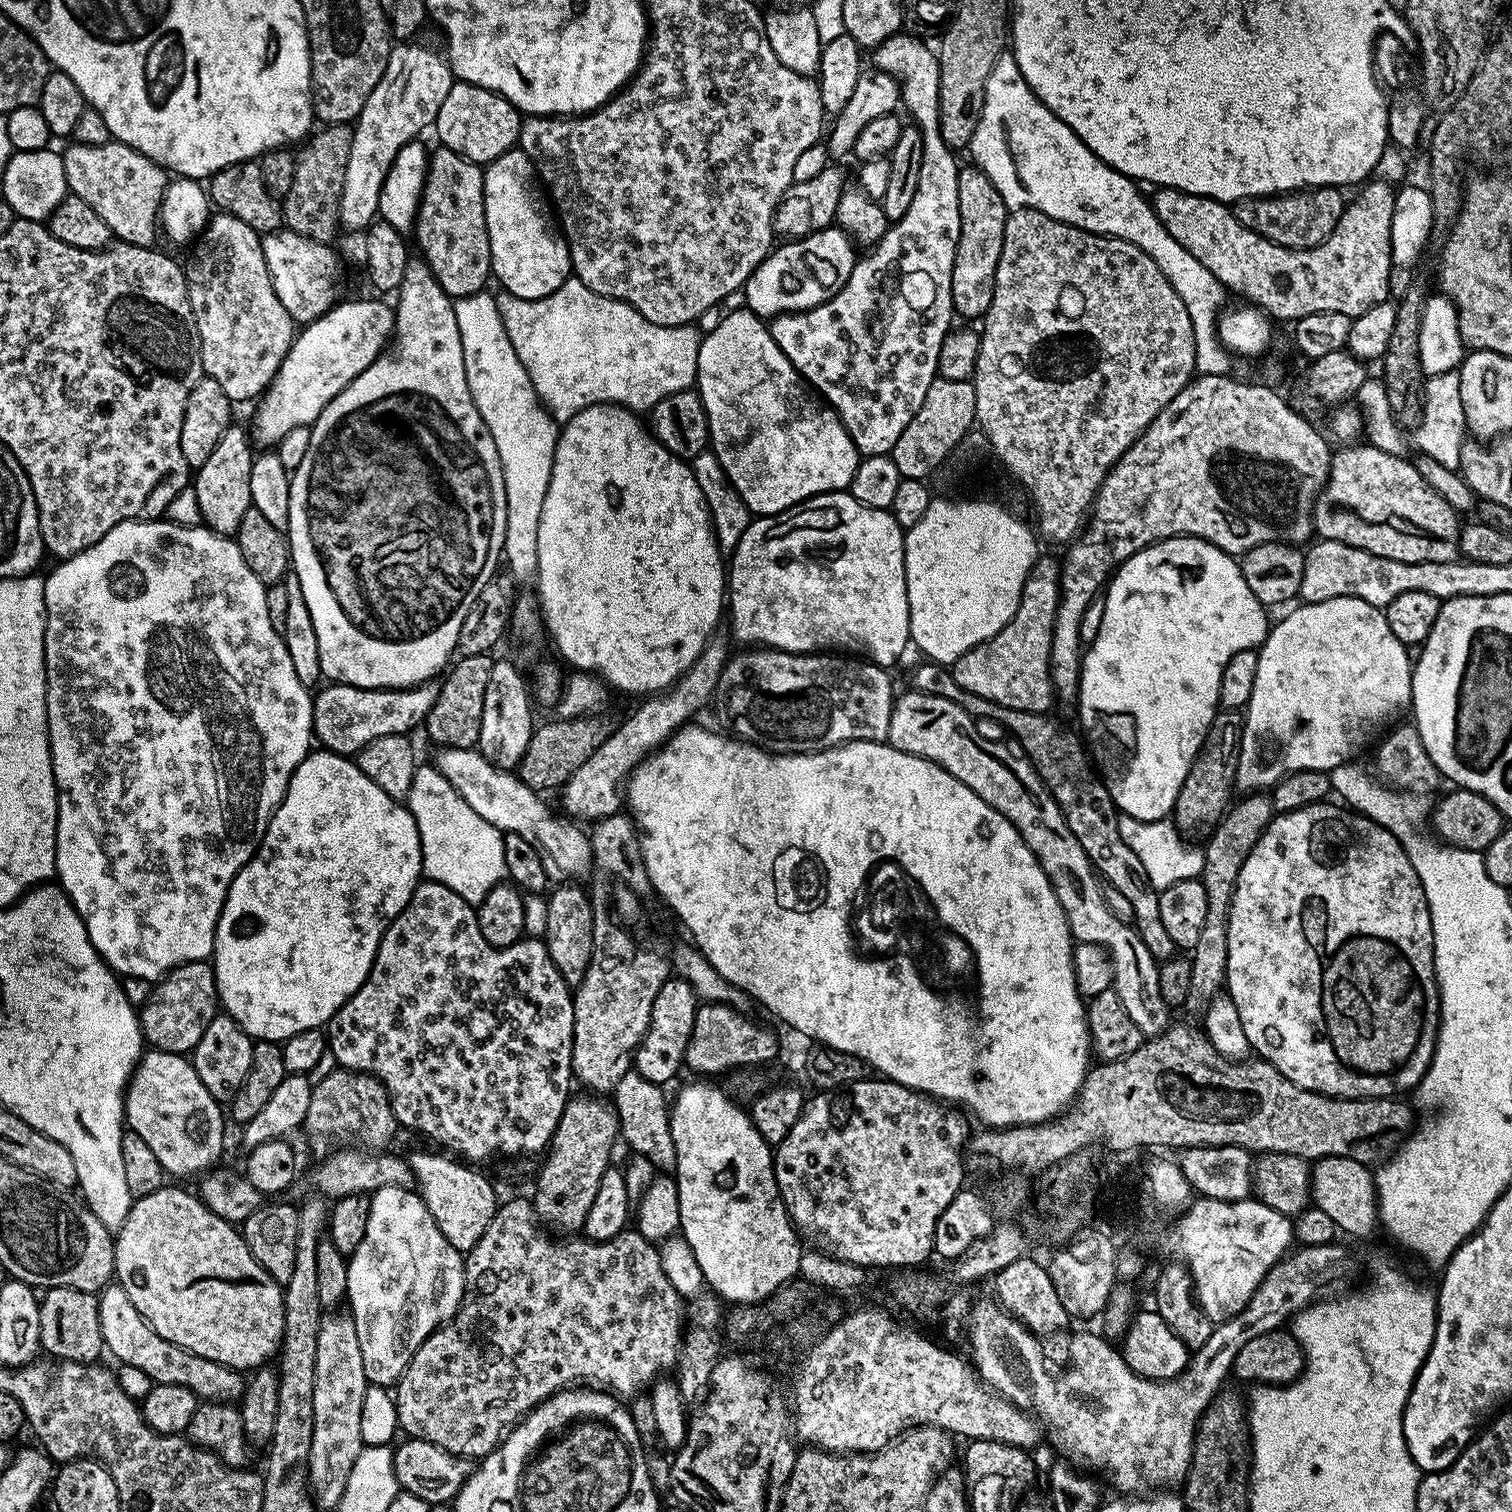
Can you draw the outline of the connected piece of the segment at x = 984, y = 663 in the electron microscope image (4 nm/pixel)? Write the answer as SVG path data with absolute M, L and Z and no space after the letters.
M1041 555L1036 561L1036 565L1030 570L1030 574L1024 583L1022 590L1022 598L1018 602L1018 610L1014 614L1012 621L1007 624L1002 631L996 636L990 637L977 648L971 648L966 654L962 654L958 659L950 665L950 671L954 682L958 682L958 686L962 686L962 690L970 690L970 694L978 694L978 698L986 698L995 704L1006 706L1010 710L1026 710L1027 712L1047 713L1048 707L1054 704L1054 693L1052 691L1052 675L1050 674L1050 654L1052 653L1052 635L1054 634L1054 622L1056 621L1056 611L1058 610L1058 602L1060 601L1060 570L1061 565L1056 564L1050 557Z

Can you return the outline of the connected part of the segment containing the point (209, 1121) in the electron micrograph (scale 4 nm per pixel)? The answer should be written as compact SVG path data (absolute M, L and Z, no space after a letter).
M145 1051L132 1069L124 1093L124 1118L127 1127L136 1132L138 1138L143 1138L150 1150L154 1150L158 1162L169 1177L199 1177L215 1165L212 1163L224 1152L224 1116L220 1113L220 1108L221 1101L213 1098L210 1090L202 1086L202 1078L198 1078L191 1059L178 1052Z

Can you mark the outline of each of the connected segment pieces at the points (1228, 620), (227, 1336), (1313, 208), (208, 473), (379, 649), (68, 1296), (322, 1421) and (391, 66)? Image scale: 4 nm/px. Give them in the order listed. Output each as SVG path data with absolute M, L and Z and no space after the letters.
M1171 536L1168 540L1159 540L1136 552L1129 560L1124 561L1115 569L1110 583L1106 588L1104 600L1104 613L1100 616L1100 625L1096 628L1096 637L1092 645L1087 645L1080 661L1080 694L1078 709L1080 708L1080 724L1084 727L1083 735L1088 735L1087 743L1090 745L1090 756L1097 765L1104 767L1102 779L1108 787L1108 793L1117 809L1130 818L1138 818L1142 822L1163 820L1173 815L1178 798L1178 790L1182 790L1182 782L1186 782L1186 774L1194 759L1204 745L1206 734L1212 725L1212 719L1220 708L1220 687L1222 686L1222 670L1226 670L1226 662L1234 658L1242 650L1256 650L1264 643L1270 631L1270 619L1266 613L1265 605L1254 598L1254 590L1246 586L1246 578L1242 574L1237 557L1230 552L1222 551L1197 536Z
M165 1186L154 1190L154 1194L146 1194L145 1196L137 1196L132 1201L132 1208L126 1214L126 1218L122 1222L122 1226L115 1233L114 1258L116 1259L116 1270L114 1273L115 1283L122 1286L122 1290L126 1290L126 1294L130 1294L130 1302L134 1302L136 1309L143 1314L146 1322L158 1334L162 1334L162 1338L166 1338L171 1344L182 1346L188 1352L198 1354L207 1360L213 1360L219 1364L225 1364L228 1368L237 1370L255 1370L261 1366L267 1365L268 1360L277 1355L280 1350L280 1343L284 1337L284 1290L280 1283L274 1278L270 1278L270 1274L266 1274L266 1270L262 1270L262 1266L258 1266L258 1262L254 1258L254 1254L250 1254L250 1246L246 1246L241 1229L237 1227L231 1220L224 1220L218 1214L214 1214L207 1208L200 1199L199 1195L187 1192L184 1188L171 1188Z
M1339 187L1310 188L1279 196L1250 196L1235 205L1234 215L1242 226L1254 230L1262 238L1287 248L1313 248L1321 244L1338 226L1346 207L1346 196Z
M229 426L222 435L218 446L214 446L212 453L206 458L204 464L199 465L194 476L194 487L198 506L200 507L200 519L212 531L222 536L231 537L238 530L242 522L242 514L252 507L252 495L250 494L250 474L254 457L252 457L253 445L250 436L237 426Z
M423 258L409 259L398 296L400 301L394 304L396 327L390 350L381 352L369 368L362 370L354 382L346 385L324 407L315 424L311 425L309 448L301 464L291 473L288 485L286 535L290 568L298 576L306 608L314 624L321 673L329 681L359 688L415 688L417 684L439 677L449 667L457 651L458 634L462 634L462 622L466 622L466 614L470 606L474 606L474 598L482 594L482 586L492 581L497 575L496 567L502 564L506 534L506 486L502 466L494 438L486 422L482 422L482 414L478 414L478 406L474 406L474 398L468 389L453 297L444 293Z
M50 1288L43 1293L40 1300L40 1317L38 1318L38 1330L40 1331L40 1346L45 1353L49 1352L49 1357L55 1358L57 1361L63 1362L69 1360L70 1362L78 1362L79 1364L94 1364L101 1359L100 1352L105 1351L104 1339L102 1338L102 1328L98 1322L98 1306L99 1299L91 1292L83 1292L82 1290L74 1290L73 1288Z
M332 1310L321 1319L318 1330L318 1362L314 1378L314 1438L308 1455L308 1486L317 1509L335 1509L346 1490L346 1478L354 1470L360 1449L365 1447L362 1438L362 1398L370 1386L362 1366L362 1346L358 1346L358 1330L347 1311Z
M416 42L395 45L386 70L374 86L366 106L354 121L350 142L350 162L346 162L346 182L340 199L340 224L356 232L368 228L380 211L380 195L386 174L402 146L413 143L424 127L435 125L436 115L446 94L450 94L454 77L443 55L419 48Z

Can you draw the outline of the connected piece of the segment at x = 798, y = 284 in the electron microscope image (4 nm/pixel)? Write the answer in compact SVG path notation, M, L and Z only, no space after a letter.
M840 227L823 228L821 232L812 232L806 237L784 242L768 253L767 258L752 272L750 289L752 288L752 308L760 315L760 318L775 318L793 312L806 312L809 308L817 308L819 304L825 304L832 298L850 278L852 268L858 259L854 251L854 244L847 233Z

